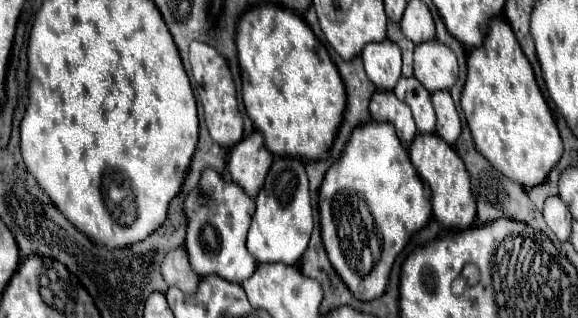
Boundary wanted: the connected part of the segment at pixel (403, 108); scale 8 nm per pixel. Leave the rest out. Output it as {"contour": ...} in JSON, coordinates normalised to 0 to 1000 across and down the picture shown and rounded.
{"contour":[[[651,286],[640,318],[640,362],[647,381],[678,387],[692,450],[706,469],[720,431],[720,393],[713,355],[699,318],[692,318],[678,286]]]}

